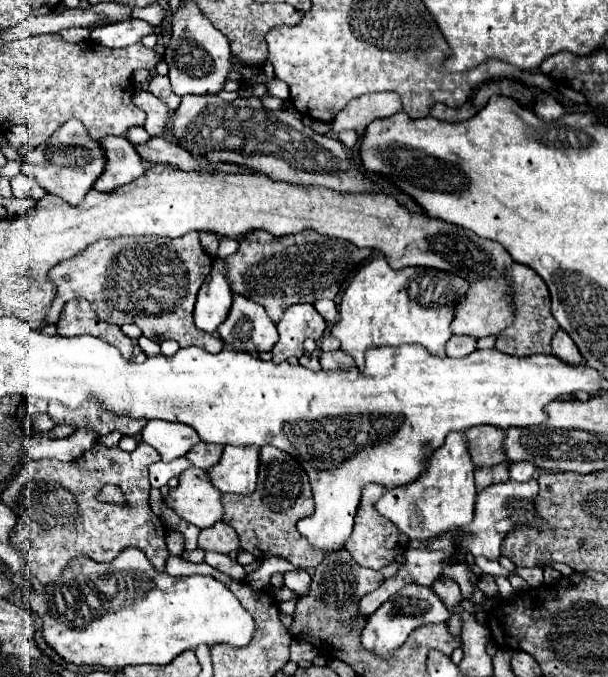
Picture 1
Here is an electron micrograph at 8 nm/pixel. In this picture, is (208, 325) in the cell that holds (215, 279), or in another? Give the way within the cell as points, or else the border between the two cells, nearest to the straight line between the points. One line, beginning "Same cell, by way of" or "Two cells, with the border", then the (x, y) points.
Same cell, by way of (213, 320)

